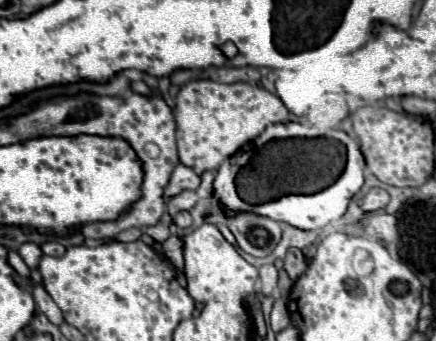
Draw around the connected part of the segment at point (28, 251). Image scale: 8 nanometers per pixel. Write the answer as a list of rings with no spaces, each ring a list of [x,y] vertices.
[[[24,243],[24,245],[20,245],[18,253],[20,253],[20,257],[24,259],[24,263],[26,263],[30,269],[36,269],[36,267],[38,267],[38,259],[40,259],[40,255],[42,255],[42,249],[40,249],[36,243]]]

